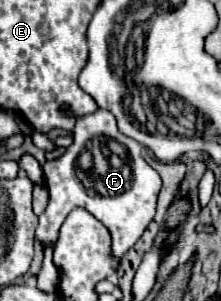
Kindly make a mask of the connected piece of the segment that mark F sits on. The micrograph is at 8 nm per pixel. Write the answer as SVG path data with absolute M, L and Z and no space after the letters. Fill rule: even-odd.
M98 109L90 115L80 117L80 121L76 121L72 137L74 137L72 145L58 159L50 159L50 161L44 163L44 179L46 179L50 199L48 199L48 205L46 205L44 213L40 215L40 223L38 223L38 229L36 229L36 239L42 243L42 247L54 247L56 241L58 241L60 225L64 223L68 213L74 207L82 207L90 215L94 215L100 223L104 223L104 227L110 231L112 259L118 261L142 237L144 229L148 227L148 223L154 217L156 197L158 197L160 185L162 185L160 175L142 159L142 155L140 155L142 145L136 139L122 135L116 127L116 119L106 109Z

